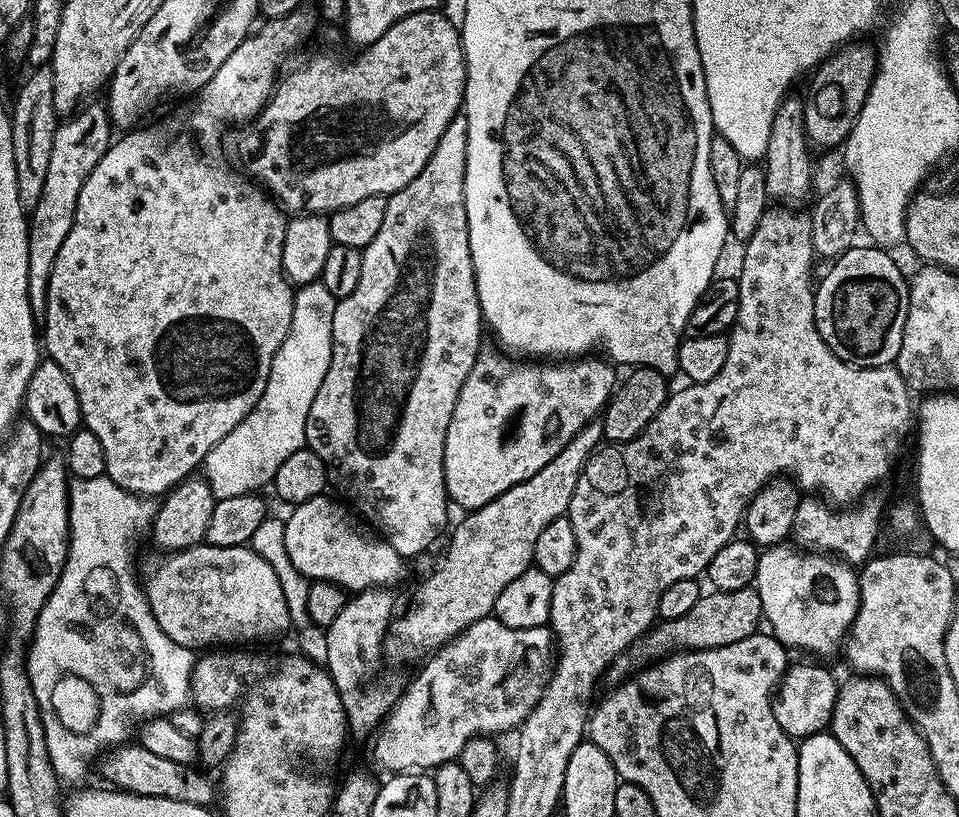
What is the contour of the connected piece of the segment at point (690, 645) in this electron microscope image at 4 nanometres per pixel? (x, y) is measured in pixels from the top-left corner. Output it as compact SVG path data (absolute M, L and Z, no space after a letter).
M749 586L747 588L743 588L742 590L730 590L729 592L718 592L715 590L709 591L708 593L701 595L700 600L698 602L694 602L694 606L687 614L682 614L682 618L674 618L673 620L660 620L655 626L648 629L644 635L639 636L635 642L626 649L624 652L620 652L616 658L614 658L614 662L609 666L608 671L606 673L606 680L609 680L609 685L615 686L625 680L628 679L629 676L633 675L637 670L641 668L648 667L649 664L655 664L656 661L664 659L665 656L670 656L674 652L693 652L694 650L698 650L699 648L721 648L722 646L730 646L734 642L742 642L742 638L750 638L751 636L757 635L758 629L756 628L759 624L762 624L764 620L764 611L762 610L762 598L758 598L758 594L756 593L755 587Z

